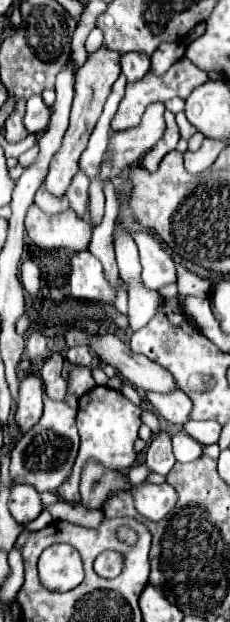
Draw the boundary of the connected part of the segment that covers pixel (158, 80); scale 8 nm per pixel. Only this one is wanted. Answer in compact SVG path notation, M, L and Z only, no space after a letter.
M182 57L180 61L176 61L164 75L154 75L152 71L148 71L142 79L138 79L138 81L126 85L126 95L124 95L124 99L120 101L118 111L116 111L116 115L114 115L114 119L112 119L112 131L124 131L124 129L130 129L130 127L138 125L138 123L140 123L140 117L142 117L142 113L144 113L144 109L146 109L150 103L154 103L154 101L168 101L168 99L172 99L172 97L182 97L182 99L186 99L186 97L194 91L194 87L198 87L198 85L202 85L202 83L206 83L206 81L208 81L208 75L206 75L204 71L200 71L200 69L198 69L190 59L186 59L186 57Z

